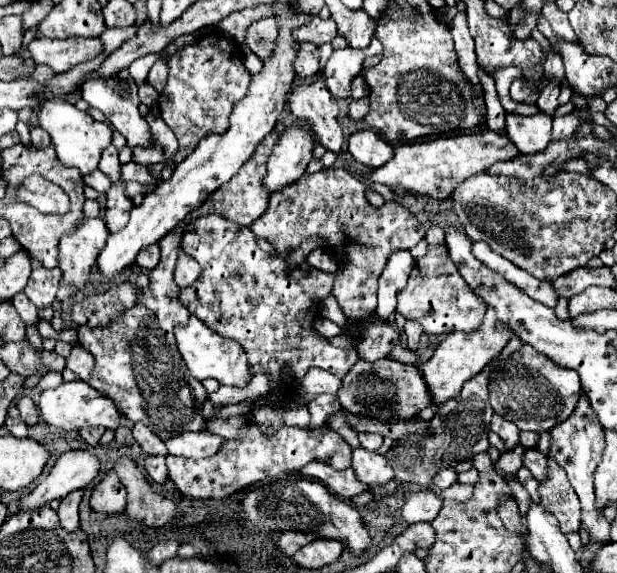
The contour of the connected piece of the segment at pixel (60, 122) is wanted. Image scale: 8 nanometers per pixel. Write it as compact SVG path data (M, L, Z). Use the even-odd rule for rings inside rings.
M63 97L43 101L39 111L39 125L51 135L51 143L57 151L59 161L67 167L77 167L81 175L89 175L91 171L97 169L103 149L111 143L111 129L105 123L95 121L89 113L79 111L75 105L71 105Z

